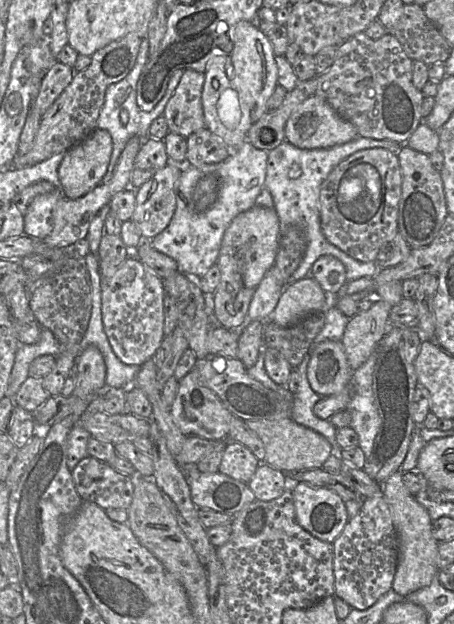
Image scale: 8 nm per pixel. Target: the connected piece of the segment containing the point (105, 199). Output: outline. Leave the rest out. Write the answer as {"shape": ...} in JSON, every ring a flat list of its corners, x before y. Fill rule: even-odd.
{"shape":[[133,136,127,141,109,182,99,184,93,190,78,199,66,198,59,200,54,209,53,230,44,239,46,244,63,249,75,244,79,240,86,239,90,223,98,211,106,204,109,204,117,193,130,188,131,172,136,156,144,140,145,138]]}

